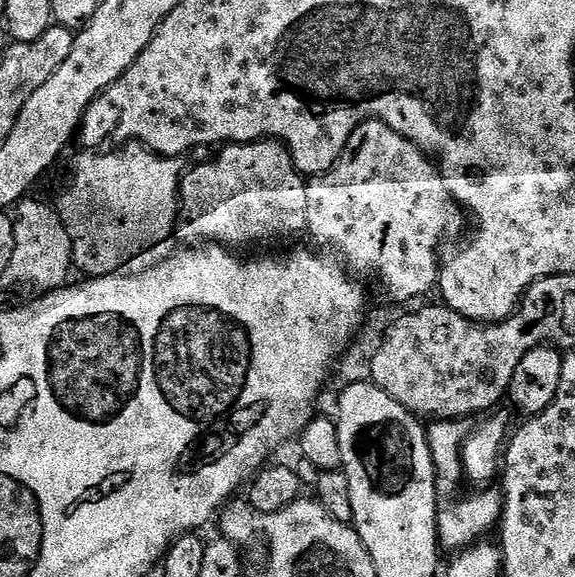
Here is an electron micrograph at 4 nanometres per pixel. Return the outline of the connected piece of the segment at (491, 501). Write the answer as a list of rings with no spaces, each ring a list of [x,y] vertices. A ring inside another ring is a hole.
[[[433,420],[427,428],[437,475],[437,542],[444,551],[446,548],[452,554],[482,543],[488,537],[485,535],[500,525],[505,511],[505,498],[502,489],[497,486],[485,486],[474,491],[477,492],[474,496],[461,497],[461,451],[471,433],[470,425],[467,425],[465,420]]]

